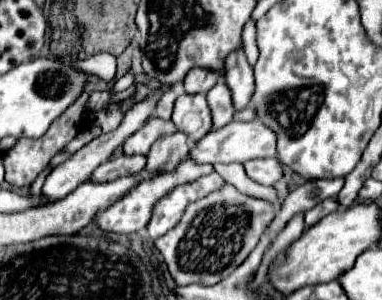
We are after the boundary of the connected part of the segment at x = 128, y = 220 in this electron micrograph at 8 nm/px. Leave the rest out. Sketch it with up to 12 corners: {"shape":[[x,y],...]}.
{"shape":[[193,160],[127,192],[97,216],[103,230],[141,232],[155,204],[213,172]]}

